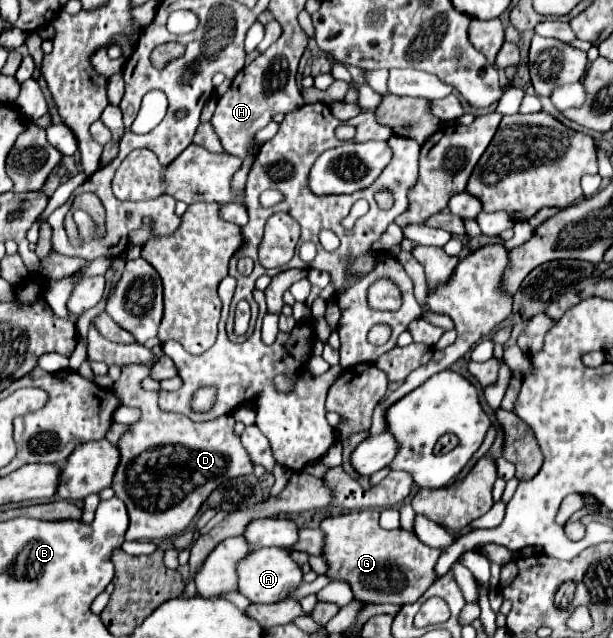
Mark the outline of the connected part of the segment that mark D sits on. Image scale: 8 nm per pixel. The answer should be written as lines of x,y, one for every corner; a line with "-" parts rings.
124,366
122,376
118,382
114,382
114,392
124,400
124,406
138,406
142,410
142,418
130,426
130,430
122,436
118,448
120,448
120,470
116,470
112,490
114,494
126,504
130,526
126,530
126,540
164,540
172,538
180,532
184,532
194,516
198,514
200,506
206,502
206,498
226,480
246,476
254,472
254,464
244,450
240,436
234,432
234,416
218,416
208,422
192,422
184,414
176,412
164,412
158,406
158,392
146,392
142,390
140,382
148,376
146,366

